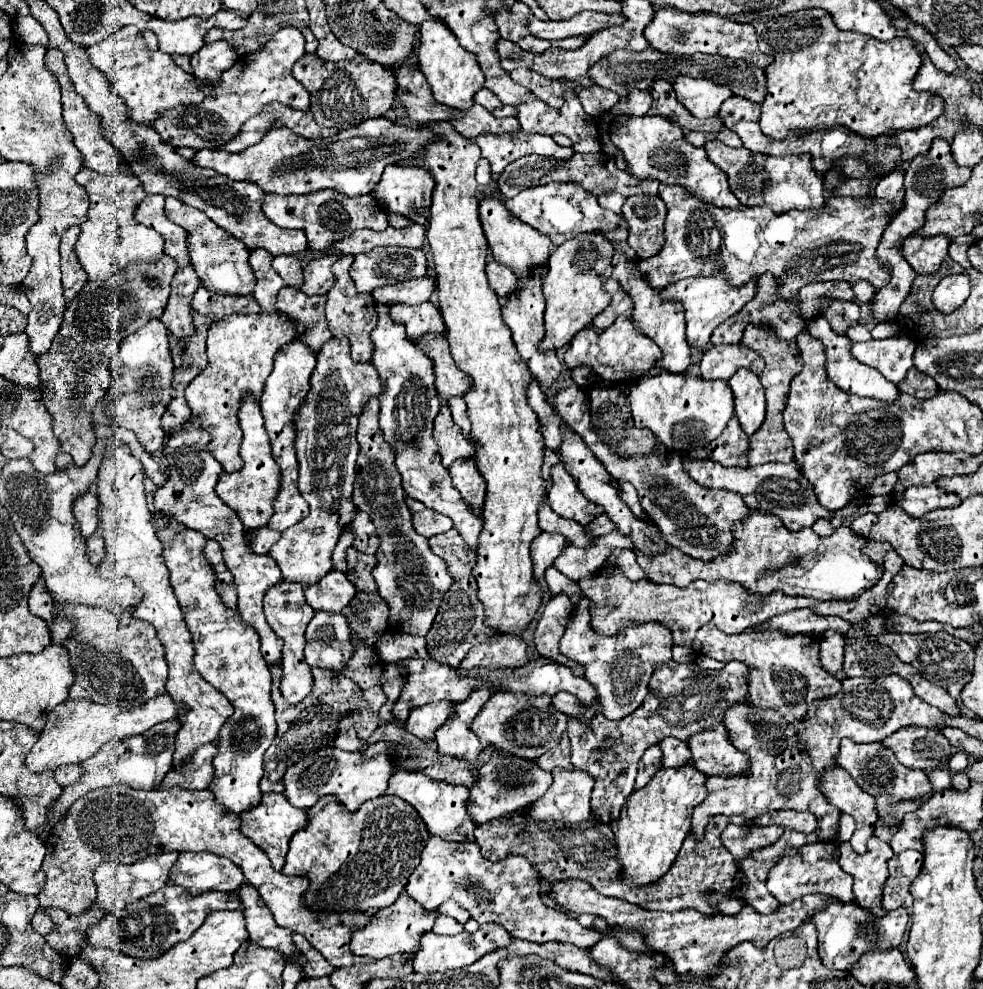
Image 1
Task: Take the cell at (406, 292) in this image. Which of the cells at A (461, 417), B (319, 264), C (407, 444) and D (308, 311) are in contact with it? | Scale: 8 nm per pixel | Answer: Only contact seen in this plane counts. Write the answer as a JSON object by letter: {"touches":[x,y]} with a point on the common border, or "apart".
{"A":"apart","B":"apart","C":{"touches":[383,303]},"D":"apart"}

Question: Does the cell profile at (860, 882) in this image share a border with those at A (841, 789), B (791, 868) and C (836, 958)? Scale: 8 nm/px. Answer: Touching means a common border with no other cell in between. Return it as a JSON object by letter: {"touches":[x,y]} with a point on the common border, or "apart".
{"A":{"touches":[862,852]},"B":{"touches":[846,873]},"C":{"touches":[868,910]}}

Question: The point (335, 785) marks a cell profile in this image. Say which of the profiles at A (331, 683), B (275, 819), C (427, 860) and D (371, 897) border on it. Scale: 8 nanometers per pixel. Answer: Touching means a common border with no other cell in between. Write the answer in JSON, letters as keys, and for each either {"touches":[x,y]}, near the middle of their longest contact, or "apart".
{"A":{"touches":[300,760]},"B":{"touches":[292,803]},"C":"apart","D":{"touches":[343,803]}}

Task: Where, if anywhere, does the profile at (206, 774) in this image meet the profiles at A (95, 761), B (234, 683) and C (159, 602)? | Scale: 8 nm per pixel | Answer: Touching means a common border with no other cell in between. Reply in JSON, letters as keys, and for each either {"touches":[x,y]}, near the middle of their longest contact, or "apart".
{"A":{"touches":[166,774]},"B":{"touches":[213,765]},"C":{"touches":[193,753]}}

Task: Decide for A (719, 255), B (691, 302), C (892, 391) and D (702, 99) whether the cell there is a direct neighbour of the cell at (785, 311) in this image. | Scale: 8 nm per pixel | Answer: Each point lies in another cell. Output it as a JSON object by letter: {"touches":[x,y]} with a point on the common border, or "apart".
{"A":{"touches":[798,288]},"B":{"touches":[736,312]},"C":{"touches":[811,322]},"D":"apart"}

